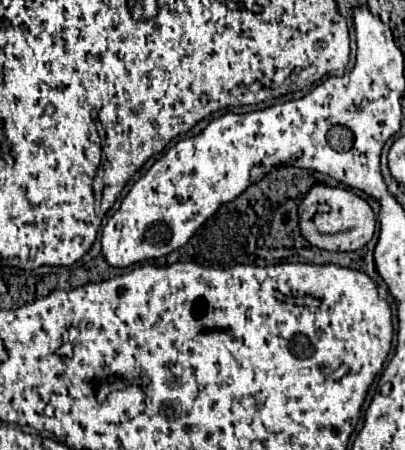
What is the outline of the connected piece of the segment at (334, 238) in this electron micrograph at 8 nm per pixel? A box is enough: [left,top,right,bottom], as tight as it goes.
[300,185,376,251]

